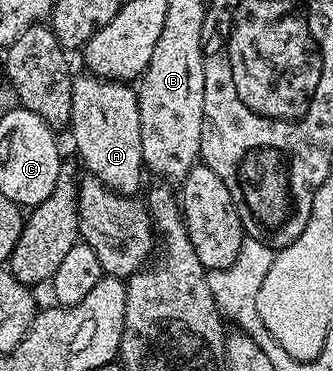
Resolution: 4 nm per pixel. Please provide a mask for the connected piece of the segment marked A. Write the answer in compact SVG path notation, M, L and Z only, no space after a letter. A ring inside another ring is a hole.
M90 74L76 75L71 81L73 100L69 133L75 139L75 148L83 159L86 171L97 177L109 190L120 196L134 197L139 187L142 189L145 165L141 154L141 118L139 117L139 98L136 89L130 83L118 80L105 80Z

